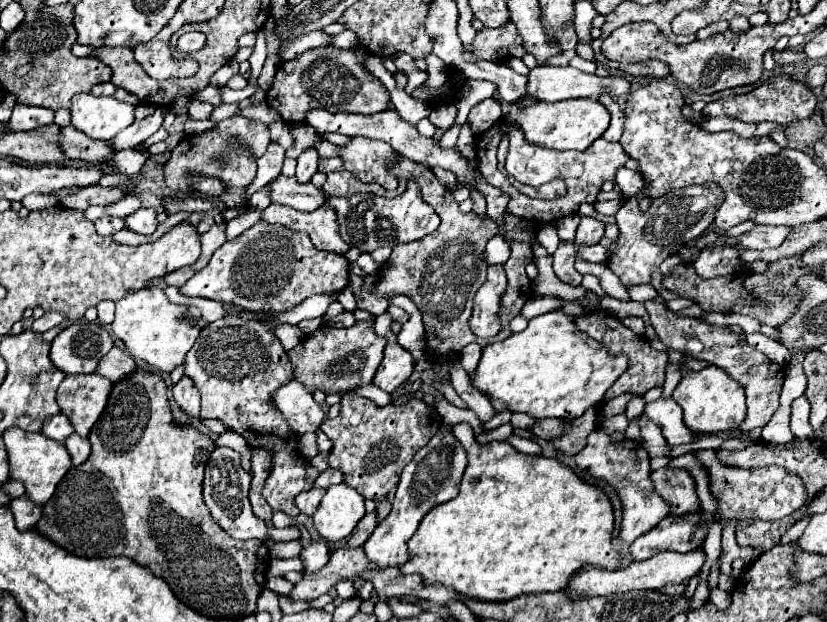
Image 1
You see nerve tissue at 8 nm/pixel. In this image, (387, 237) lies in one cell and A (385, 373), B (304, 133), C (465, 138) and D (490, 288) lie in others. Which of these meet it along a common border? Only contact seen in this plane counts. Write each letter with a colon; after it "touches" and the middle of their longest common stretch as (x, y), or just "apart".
A: apart
B: apart
C: apart
D: apart

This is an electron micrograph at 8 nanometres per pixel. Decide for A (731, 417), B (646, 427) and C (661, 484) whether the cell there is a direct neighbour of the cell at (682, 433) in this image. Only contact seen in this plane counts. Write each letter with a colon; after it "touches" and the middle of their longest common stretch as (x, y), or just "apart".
A: touches (683, 418)
B: touches (659, 427)
C: apart

